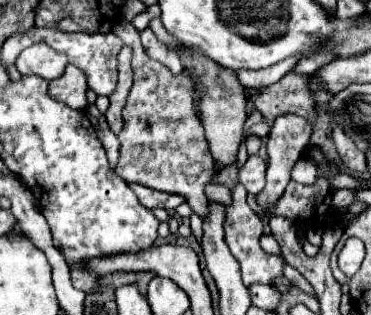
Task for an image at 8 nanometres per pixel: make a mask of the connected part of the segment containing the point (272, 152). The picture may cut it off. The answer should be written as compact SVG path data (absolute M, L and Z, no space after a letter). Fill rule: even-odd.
M284 115L284 117L280 117L280 119L274 121L272 131L270 131L270 135L268 135L268 141L266 141L266 147L268 147L266 187L264 187L262 193L256 197L260 207L270 207L270 205L274 205L274 203L280 199L280 195L284 193L284 189L286 189L286 185L288 185L288 181L290 181L290 171L292 171L296 159L300 157L300 153L302 153L304 147L308 145L310 133L312 133L312 127L306 123L304 117Z

